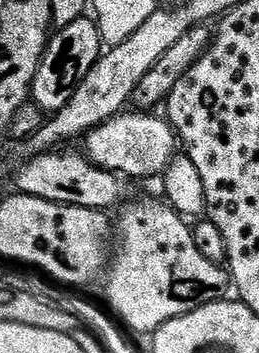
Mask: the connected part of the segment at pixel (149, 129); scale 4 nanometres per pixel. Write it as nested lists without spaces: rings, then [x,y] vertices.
[[[124,112],[105,120],[93,128],[81,139],[82,153],[94,165],[103,170],[131,178],[158,179],[167,166],[177,157],[177,139],[175,130],[166,117],[155,115],[155,112]]]

